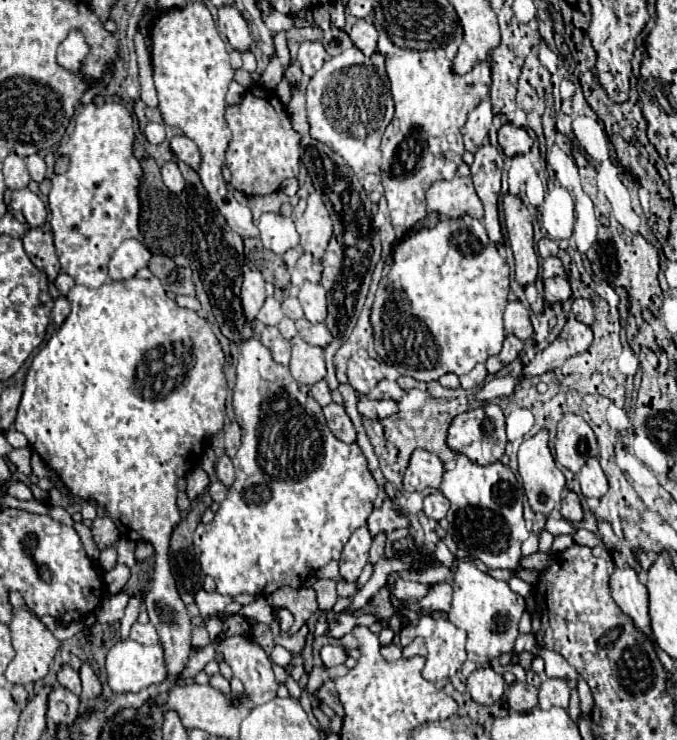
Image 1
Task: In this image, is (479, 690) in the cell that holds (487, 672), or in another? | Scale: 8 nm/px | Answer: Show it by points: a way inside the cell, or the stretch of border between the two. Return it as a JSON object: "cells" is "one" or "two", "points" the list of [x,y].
{"cells":"one","points":[[483,694]]}

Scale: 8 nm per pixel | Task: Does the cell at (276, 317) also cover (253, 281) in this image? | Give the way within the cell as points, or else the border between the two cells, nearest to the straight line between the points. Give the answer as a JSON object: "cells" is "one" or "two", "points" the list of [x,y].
{"cells":"two","points":[[256,323],[257,314],[260,312],[260,309],[262,308],[262,305],[265,301]]}

